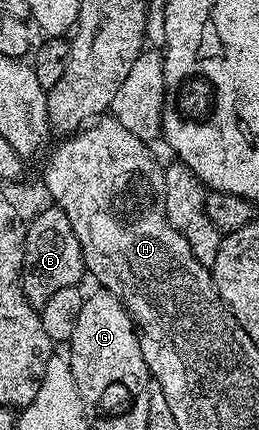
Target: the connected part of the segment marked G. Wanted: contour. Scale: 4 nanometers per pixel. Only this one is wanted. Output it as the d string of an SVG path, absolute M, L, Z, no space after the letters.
M96 290L84 299L69 347L73 382L77 382L77 394L81 394L84 406L101 403L103 395L118 384L123 388L143 388L149 382L143 342L135 321L112 292Z

